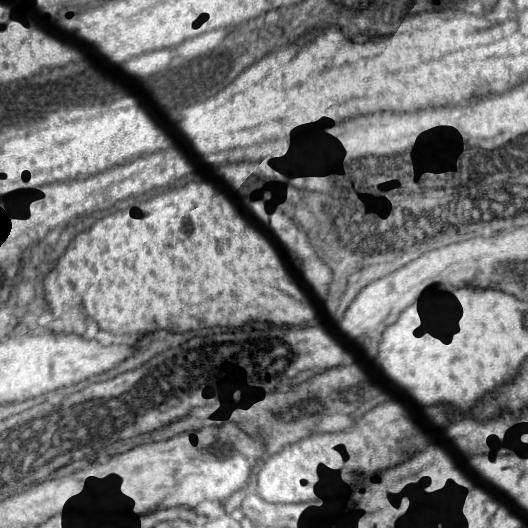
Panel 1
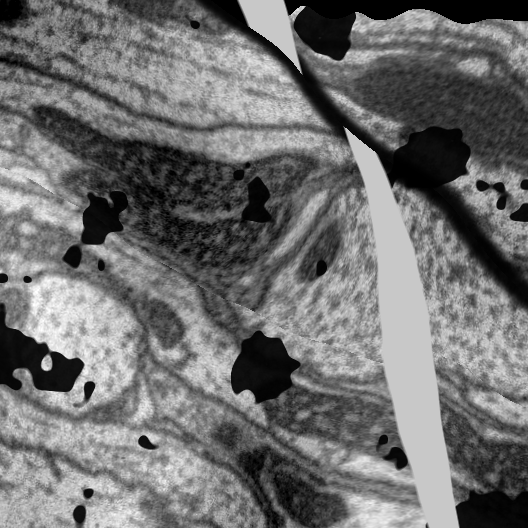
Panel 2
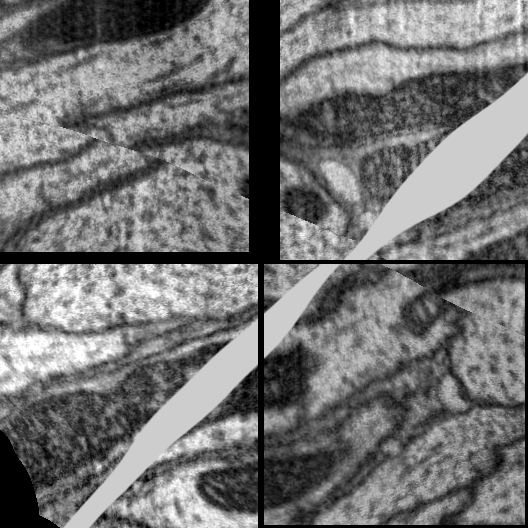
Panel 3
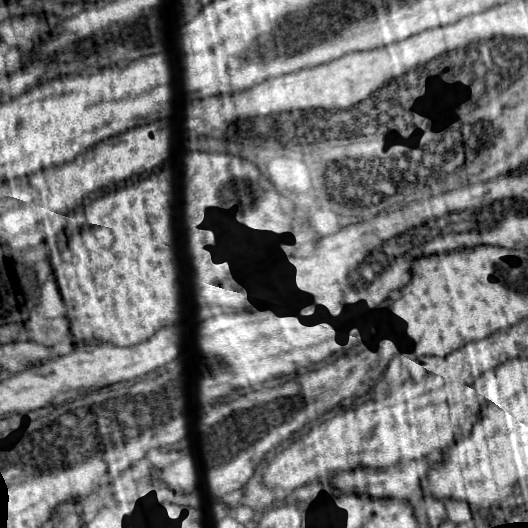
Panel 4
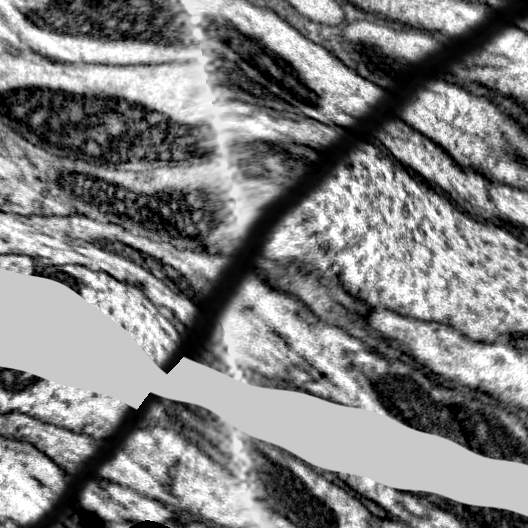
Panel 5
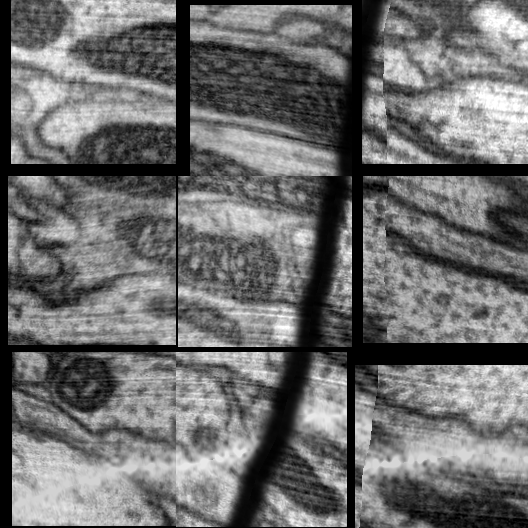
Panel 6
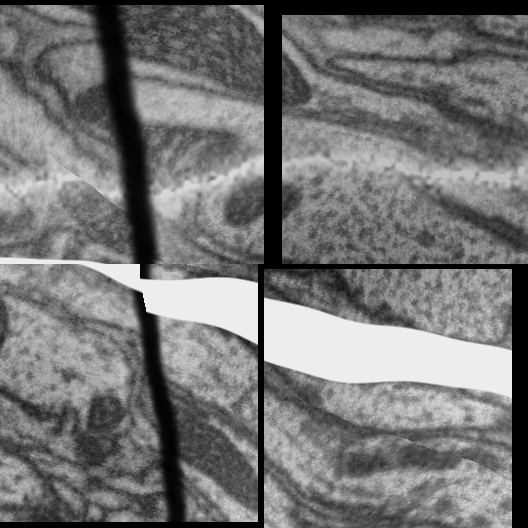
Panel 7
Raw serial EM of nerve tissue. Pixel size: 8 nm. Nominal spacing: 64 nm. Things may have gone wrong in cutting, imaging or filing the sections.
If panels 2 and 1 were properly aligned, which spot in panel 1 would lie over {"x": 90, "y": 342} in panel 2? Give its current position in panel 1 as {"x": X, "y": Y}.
{"x": 442, "y": 352}

